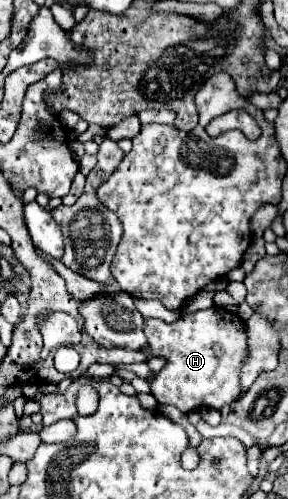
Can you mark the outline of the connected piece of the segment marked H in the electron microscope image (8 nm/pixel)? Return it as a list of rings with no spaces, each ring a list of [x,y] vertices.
[[[211,306],[167,324],[163,320],[145,320],[145,336],[153,356],[167,360],[165,368],[151,384],[151,394],[159,404],[177,406],[181,412],[223,408],[239,396],[239,368],[247,354],[247,332],[243,320],[221,308]]]

